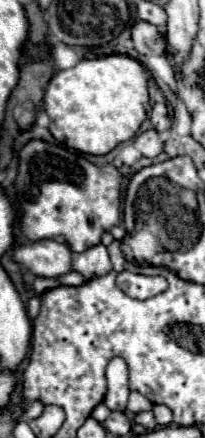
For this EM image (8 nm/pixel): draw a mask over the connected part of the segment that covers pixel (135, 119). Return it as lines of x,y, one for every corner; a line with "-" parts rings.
123,54
81,60
77,66
57,72
43,96
53,138
93,156
109,154
117,144
131,140
147,118
147,102
147,72
135,58

